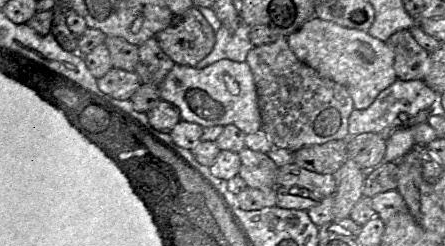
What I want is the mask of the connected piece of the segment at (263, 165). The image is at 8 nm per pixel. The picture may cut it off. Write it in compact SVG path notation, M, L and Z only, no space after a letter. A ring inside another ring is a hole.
M242 148L239 152L241 166L238 175L248 187L264 188L276 186L277 165L266 153Z

